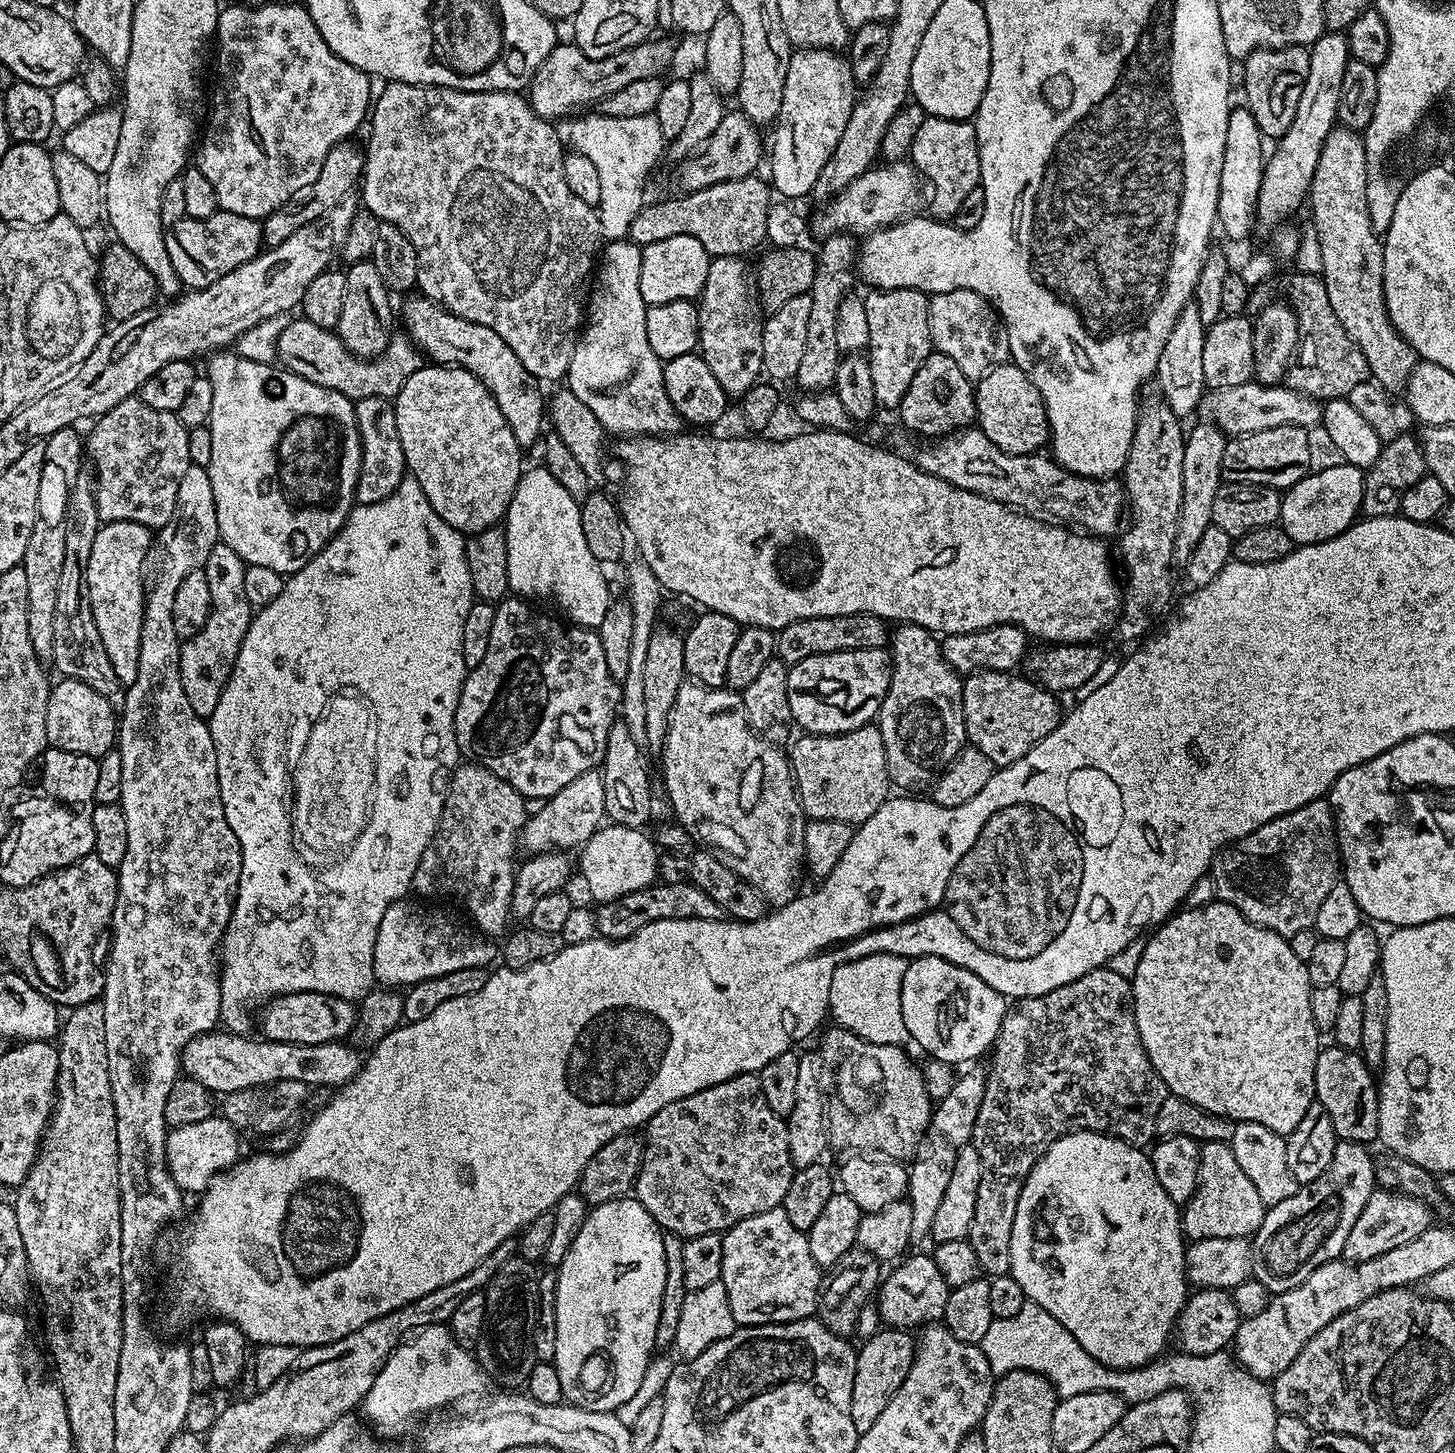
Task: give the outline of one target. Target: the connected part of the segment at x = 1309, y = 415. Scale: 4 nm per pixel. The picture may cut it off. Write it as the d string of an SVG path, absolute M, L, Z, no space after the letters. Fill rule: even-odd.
M1249 382L1242 386L1226 386L1225 388L1213 388L1205 395L1202 401L1202 412L1210 418L1211 423L1218 425L1224 435L1231 438L1233 436L1245 436L1254 434L1258 430L1270 430L1274 426L1298 426L1302 429L1313 428L1321 423L1321 401L1303 392L1297 392L1295 387L1277 386L1275 384L1258 384Z

